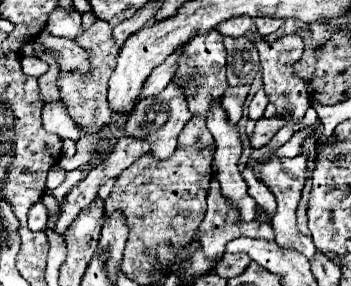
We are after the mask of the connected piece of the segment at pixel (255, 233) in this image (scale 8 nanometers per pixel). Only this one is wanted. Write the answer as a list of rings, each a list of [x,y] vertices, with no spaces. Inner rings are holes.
[[[212,178],[208,188],[208,212],[198,232],[202,250],[208,258],[222,256],[224,244],[240,236],[274,240],[274,232],[268,222],[242,222],[234,204],[228,204],[228,200],[224,200],[220,192],[220,182]]]

